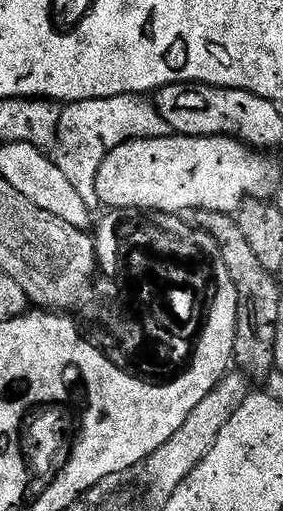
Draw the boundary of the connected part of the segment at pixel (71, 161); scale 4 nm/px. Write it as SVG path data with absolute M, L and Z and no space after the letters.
M125 93L108 99L71 101L58 114L58 133L54 136L52 156L56 167L60 167L60 171L64 171L68 183L72 183L72 187L76 189L76 195L80 195L80 199L84 199L87 205L94 207L99 204L96 195L96 175L100 163L104 163L104 159L110 153L110 150L115 149L117 145L124 141L160 139L161 137L171 136L171 133L168 123L164 123L164 119L155 107L153 100L142 95Z

